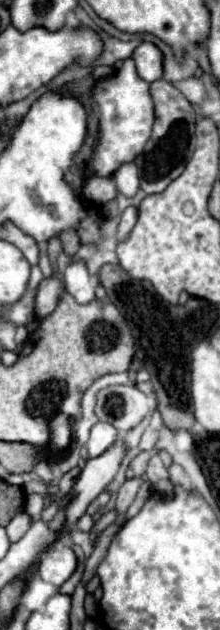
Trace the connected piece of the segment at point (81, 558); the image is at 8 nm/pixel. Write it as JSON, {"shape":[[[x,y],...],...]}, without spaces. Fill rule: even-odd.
{"shape":[[[74,546],[72,549],[78,558],[78,567],[76,571],[73,573],[73,575],[60,588],[60,592],[62,594],[66,594],[69,596],[73,594],[77,584],[80,582],[82,578],[86,560],[83,551],[80,547]]]}

